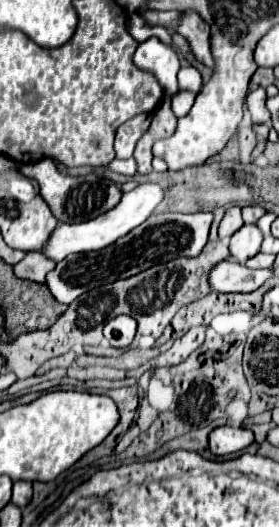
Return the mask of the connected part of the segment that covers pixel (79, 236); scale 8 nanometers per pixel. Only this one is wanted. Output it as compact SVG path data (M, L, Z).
M144 183L144 185L138 185L134 191L130 193L124 193L120 203L106 211L104 215L96 217L96 219L90 219L90 221L84 221L84 223L78 223L78 225L68 225L68 223L62 223L50 237L48 245L44 247L44 255L50 257L52 261L60 261L64 259L66 255L70 253L84 253L84 251L98 251L98 249L104 249L108 245L112 245L116 239L120 239L122 235L130 233L134 227L138 227L140 223L144 223L152 213L154 209L162 203L164 199L164 189L158 185L158 183Z

